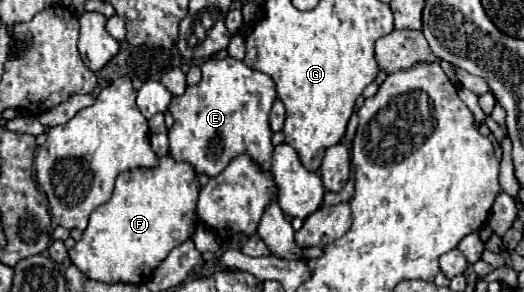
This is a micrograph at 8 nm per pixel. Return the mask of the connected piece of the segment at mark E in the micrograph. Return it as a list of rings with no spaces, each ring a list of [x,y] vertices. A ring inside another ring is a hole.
[[[233,57],[209,59],[201,65],[203,77],[197,85],[189,85],[179,97],[169,103],[169,113],[175,123],[169,129],[169,155],[175,161],[189,163],[197,175],[217,177],[221,169],[239,155],[249,155],[263,173],[270,169],[269,149],[271,129],[269,111],[277,99],[275,83],[269,75],[247,67]],[[269,159],[269,160],[268,160]]]

